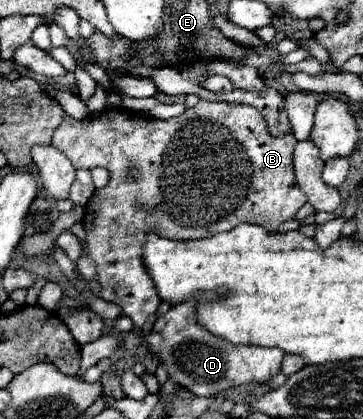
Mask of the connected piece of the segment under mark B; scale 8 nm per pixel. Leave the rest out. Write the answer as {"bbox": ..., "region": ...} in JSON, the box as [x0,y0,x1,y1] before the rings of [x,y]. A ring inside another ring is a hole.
{"bbox":[53,100,307,352],"region":[[[199,100],[197,106],[169,120],[141,116],[125,108],[105,108],[103,112],[91,114],[83,120],[65,116],[53,132],[53,146],[57,146],[75,168],[101,166],[109,170],[107,186],[95,190],[85,206],[83,226],[87,232],[89,256],[97,264],[101,298],[121,306],[121,314],[133,320],[133,330],[121,342],[125,352],[135,352],[139,348],[141,326],[151,314],[155,314],[161,302],[153,280],[147,276],[141,262],[141,244],[145,242],[145,234],[155,232],[171,240],[207,238],[227,232],[241,222],[259,224],[265,230],[275,232],[279,224],[291,220],[307,202],[307,196],[297,186],[293,174],[295,144],[297,140],[293,134],[271,136],[265,116],[247,104]]]}

